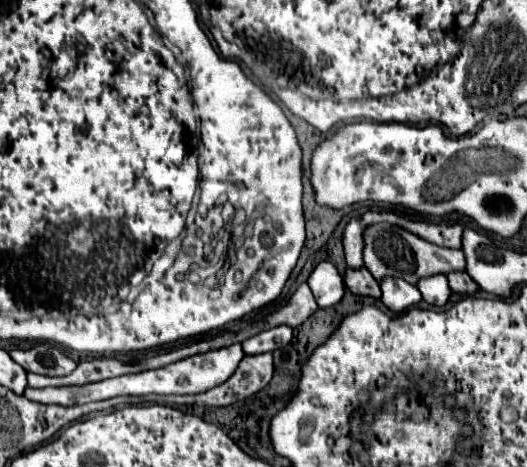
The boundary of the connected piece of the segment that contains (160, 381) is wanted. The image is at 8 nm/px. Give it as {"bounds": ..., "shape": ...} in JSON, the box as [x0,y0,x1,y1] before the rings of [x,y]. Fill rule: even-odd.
{"bounds":[24,344,244,406],"shape":[[[232,344],[220,350],[208,350],[206,354],[196,354],[184,360],[178,360],[174,364],[168,364],[158,370],[146,370],[140,374],[120,376],[114,380],[84,384],[84,386],[46,386],[46,388],[26,388],[24,396],[30,400],[38,400],[42,404],[62,404],[62,406],[74,406],[74,404],[86,404],[96,400],[108,400],[114,396],[142,396],[142,394],[200,394],[206,392],[218,384],[222,384],[226,378],[230,378],[244,358],[242,344]]]}

